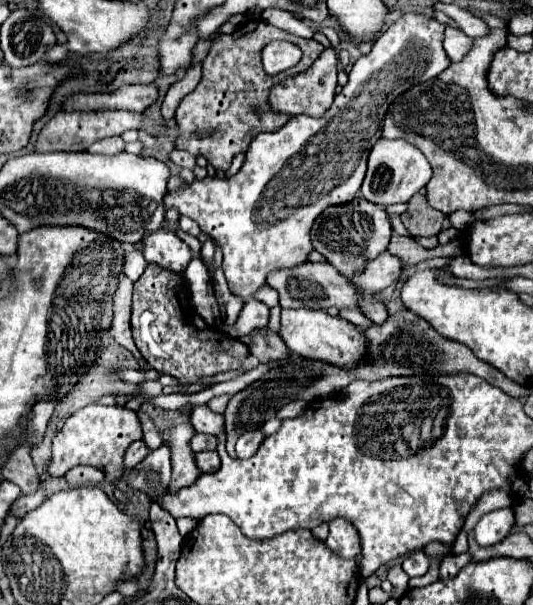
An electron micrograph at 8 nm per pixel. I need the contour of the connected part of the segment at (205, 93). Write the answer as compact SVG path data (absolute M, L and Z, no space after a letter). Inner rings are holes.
M263 20L259 22L245 22L235 28L233 34L221 34L207 58L203 60L203 78L197 84L197 88L187 94L175 114L175 120L179 124L179 136L175 146L181 150L191 152L193 156L203 154L207 162L215 170L227 170L231 166L231 160L239 152L247 152L251 140L261 132L277 132L287 120L287 114L277 114L269 106L269 90L273 84L283 82L285 78L305 72L323 52L325 48L317 40L305 40L297 38L293 34L287 34ZM271 40L287 40L293 44L299 44L303 58L299 66L293 66L285 72L279 72L277 76L269 76L261 66L261 52ZM197 130L209 130L211 136L199 138Z

